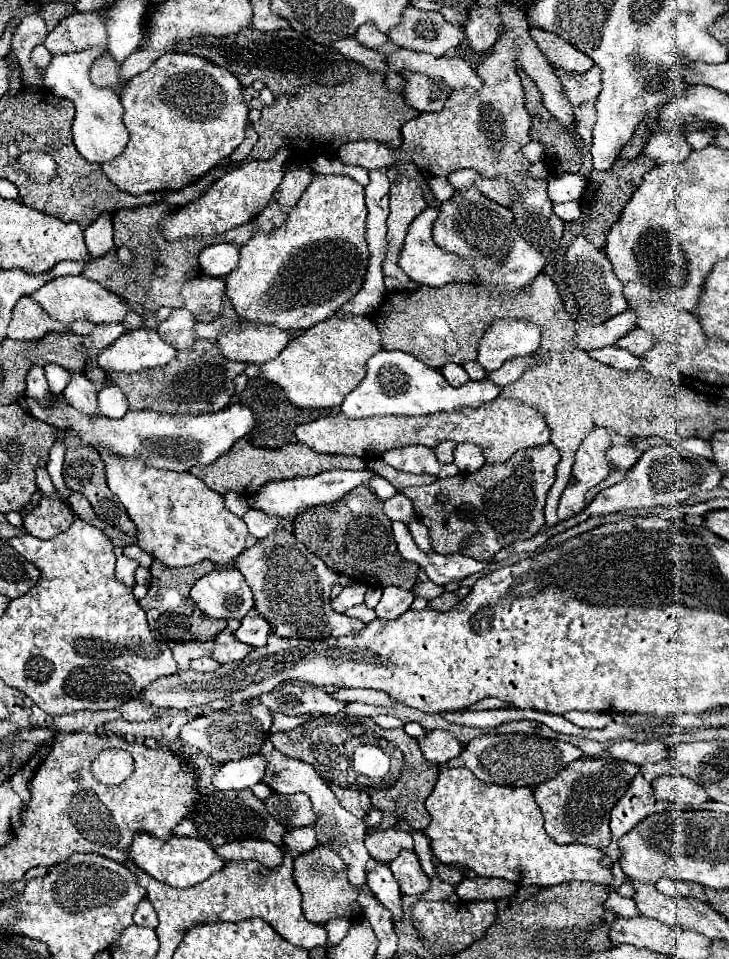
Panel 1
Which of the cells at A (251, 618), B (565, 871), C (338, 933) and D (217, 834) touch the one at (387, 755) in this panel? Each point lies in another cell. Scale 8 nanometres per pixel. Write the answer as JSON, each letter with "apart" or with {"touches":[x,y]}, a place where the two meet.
{"A":"apart","B":{"touches":[427,797]},"C":"apart","D":"apart"}

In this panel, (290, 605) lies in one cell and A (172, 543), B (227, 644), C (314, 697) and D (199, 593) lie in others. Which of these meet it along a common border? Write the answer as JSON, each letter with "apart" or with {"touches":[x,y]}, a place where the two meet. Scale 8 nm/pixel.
{"A":{"touches":[237,556]},"B":"apart","C":"apart","D":{"touches":[246,582]}}

